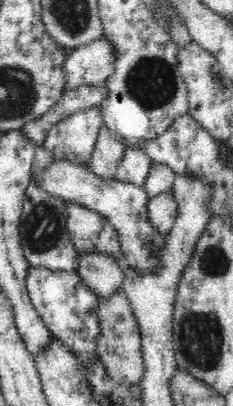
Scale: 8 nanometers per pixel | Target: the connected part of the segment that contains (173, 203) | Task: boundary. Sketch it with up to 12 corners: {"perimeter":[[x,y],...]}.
{"perimeter":[[173,190],[149,198],[147,218],[165,236],[178,213]]}

